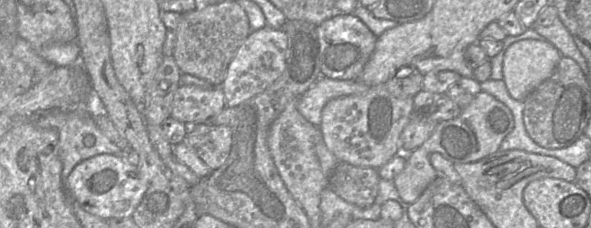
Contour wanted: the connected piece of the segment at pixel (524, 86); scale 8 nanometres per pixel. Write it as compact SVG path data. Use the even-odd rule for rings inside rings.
M523 39L511 44L504 53L502 66L503 81L510 96L524 101L553 74L561 56L546 40Z

